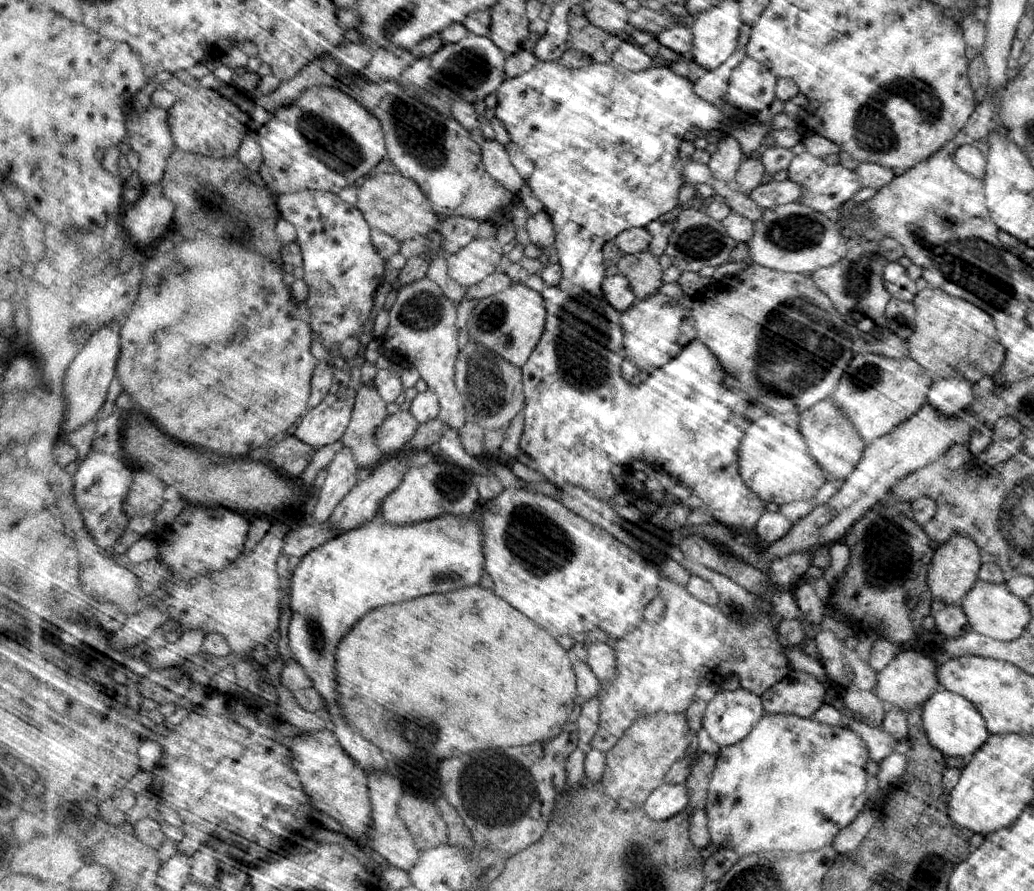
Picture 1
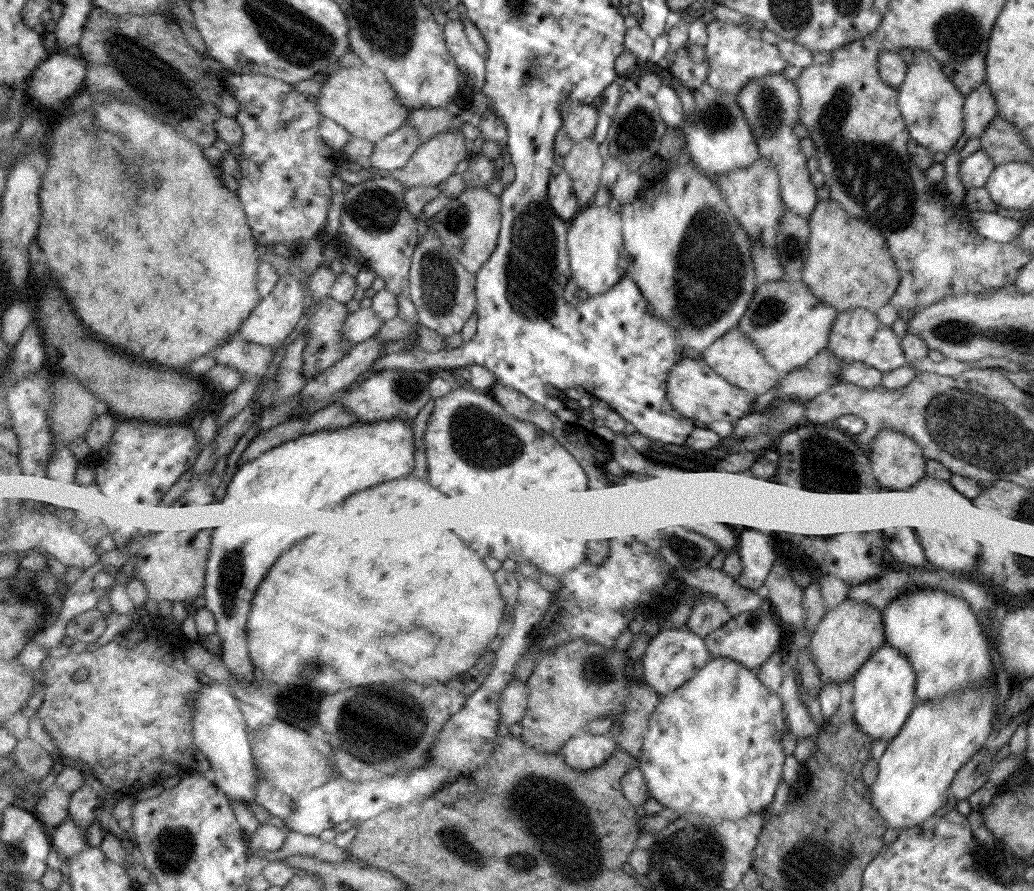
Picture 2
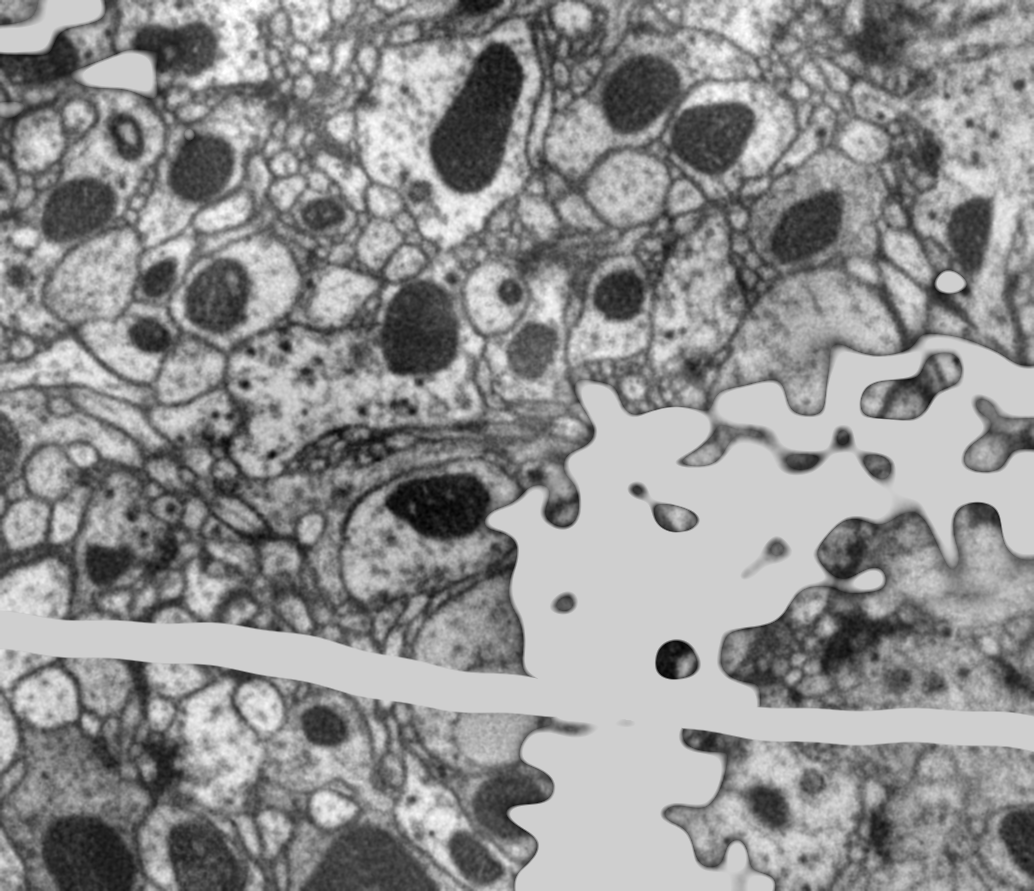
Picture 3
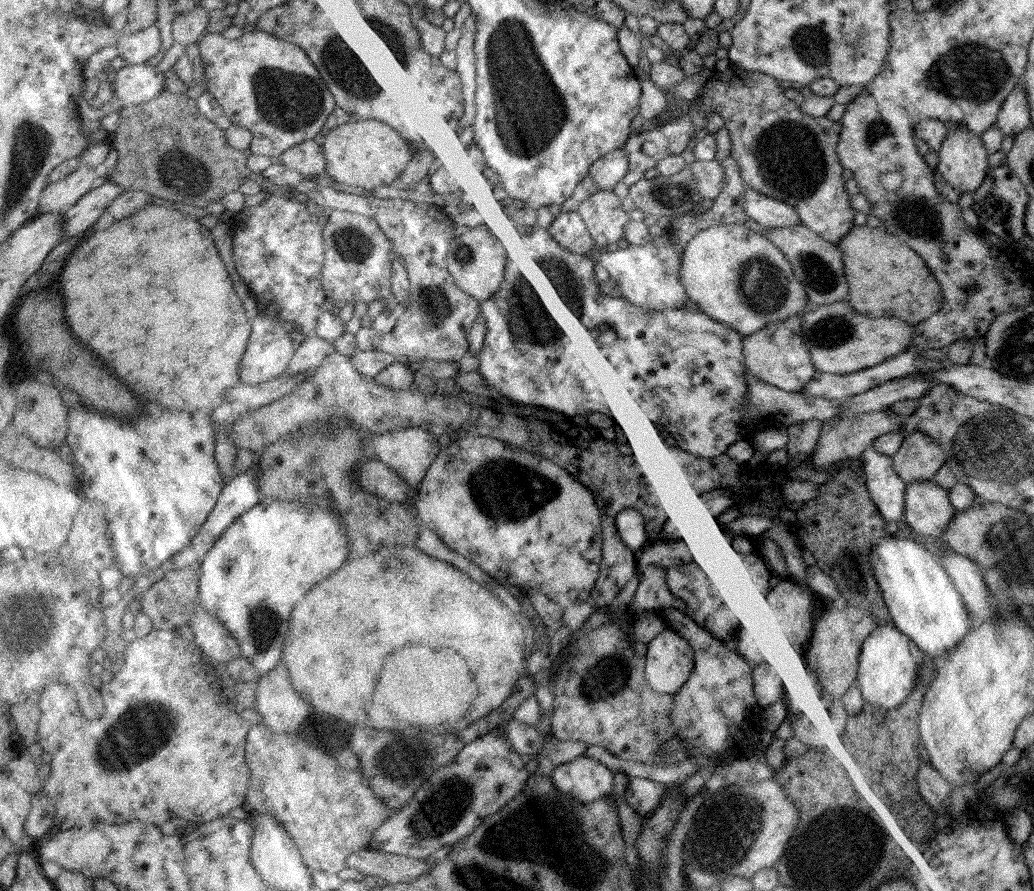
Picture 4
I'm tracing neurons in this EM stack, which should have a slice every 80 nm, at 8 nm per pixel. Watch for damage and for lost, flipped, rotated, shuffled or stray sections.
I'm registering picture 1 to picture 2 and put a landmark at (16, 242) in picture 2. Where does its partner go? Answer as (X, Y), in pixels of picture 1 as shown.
(101, 370)

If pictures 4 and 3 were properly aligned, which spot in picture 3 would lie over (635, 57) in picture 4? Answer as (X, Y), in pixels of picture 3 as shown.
(365, 81)

